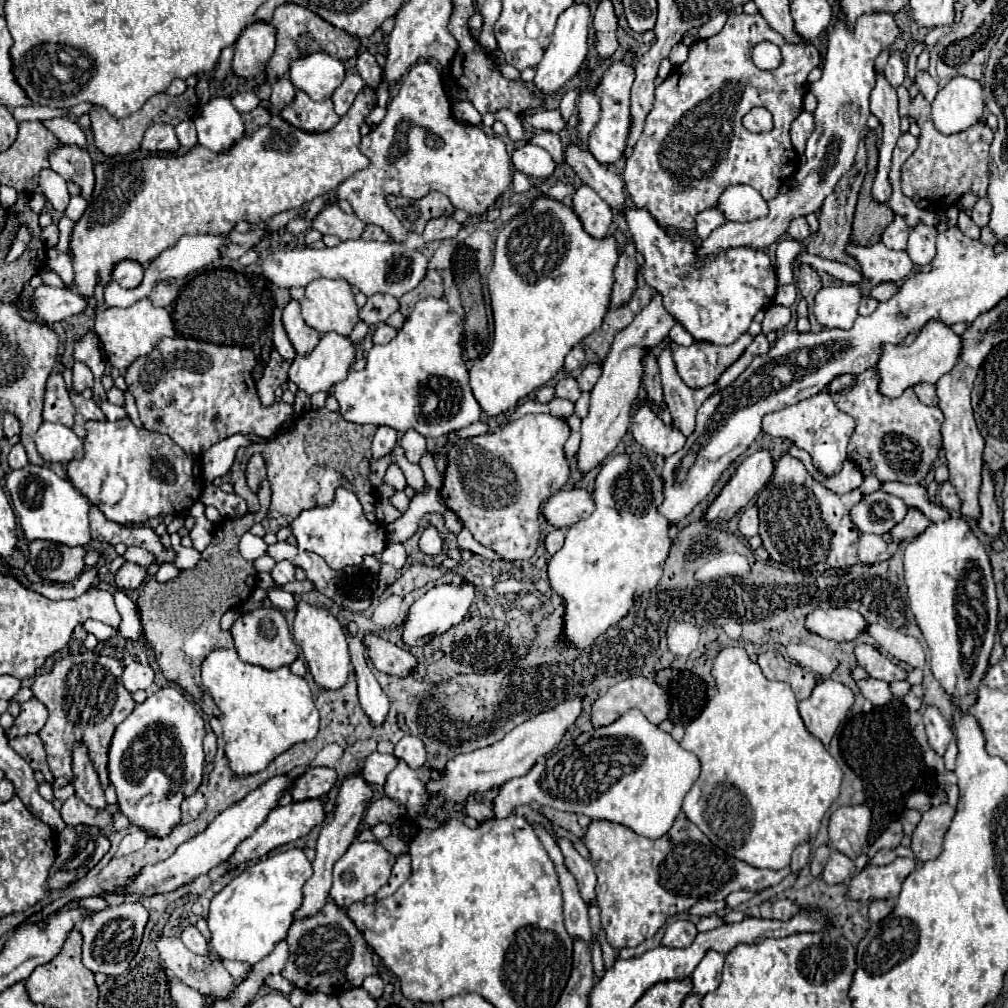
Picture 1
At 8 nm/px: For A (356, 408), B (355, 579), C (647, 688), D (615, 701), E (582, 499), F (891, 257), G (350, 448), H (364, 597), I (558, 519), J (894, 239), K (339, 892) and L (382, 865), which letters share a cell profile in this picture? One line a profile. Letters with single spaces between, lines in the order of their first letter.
A
B H
C D
E I
F
G
J
K L

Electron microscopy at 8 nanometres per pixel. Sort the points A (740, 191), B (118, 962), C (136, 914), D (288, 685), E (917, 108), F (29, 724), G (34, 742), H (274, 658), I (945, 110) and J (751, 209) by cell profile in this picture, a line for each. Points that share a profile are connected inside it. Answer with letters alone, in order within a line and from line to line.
A J
B C
D
E
F
G
H
I

